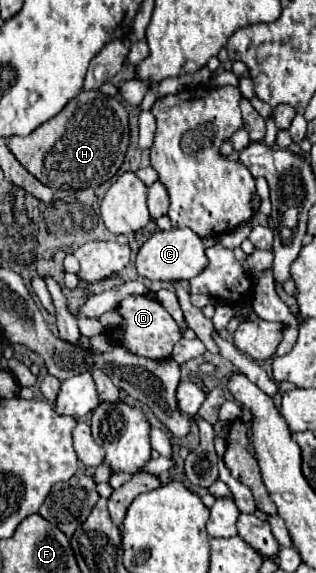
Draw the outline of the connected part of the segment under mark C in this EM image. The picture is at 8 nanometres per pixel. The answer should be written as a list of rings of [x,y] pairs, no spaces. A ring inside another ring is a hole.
[[[173,228],[169,232],[155,232],[139,250],[135,266],[139,276],[147,280],[191,280],[207,266],[205,244],[191,228]]]

